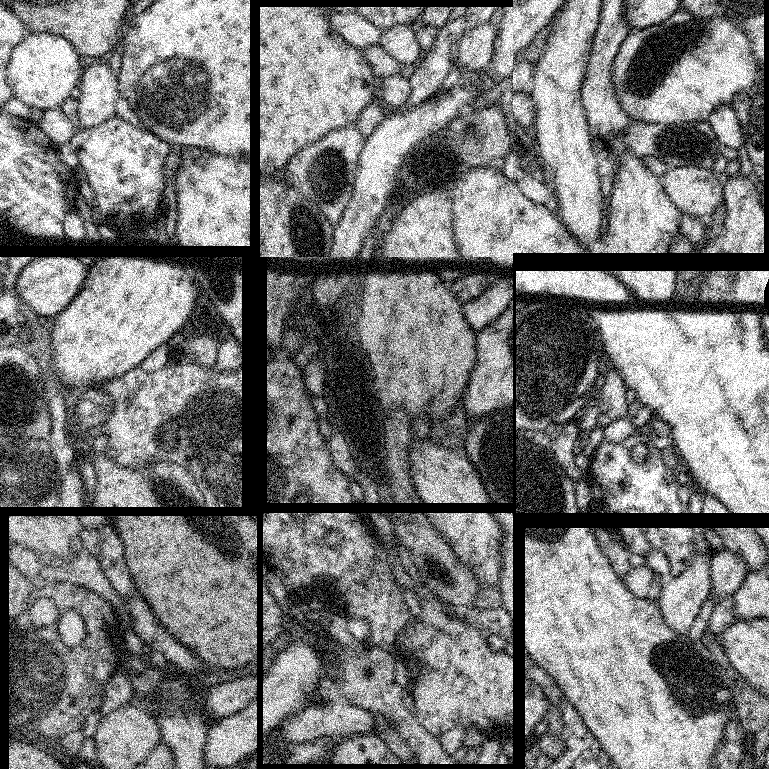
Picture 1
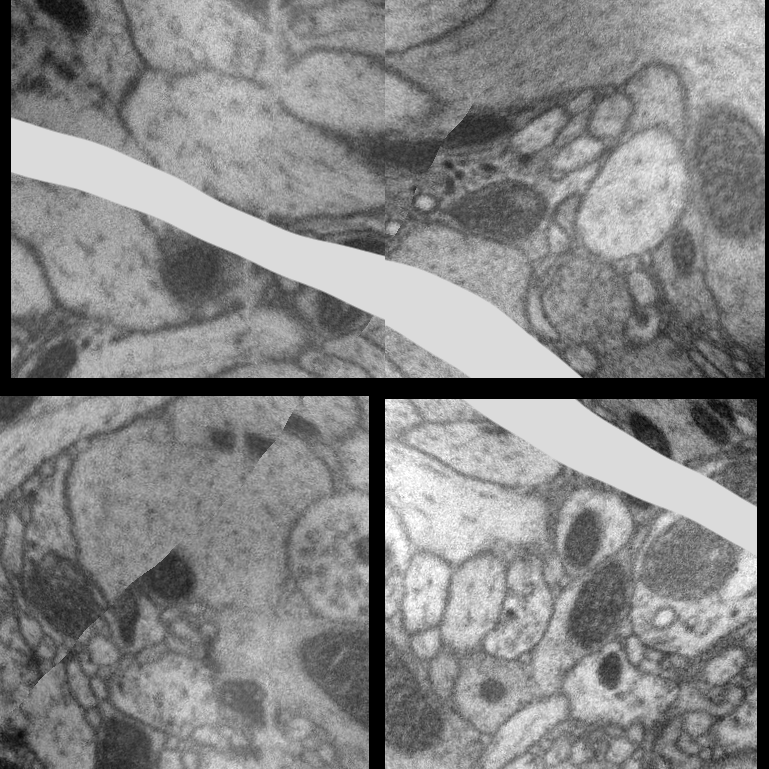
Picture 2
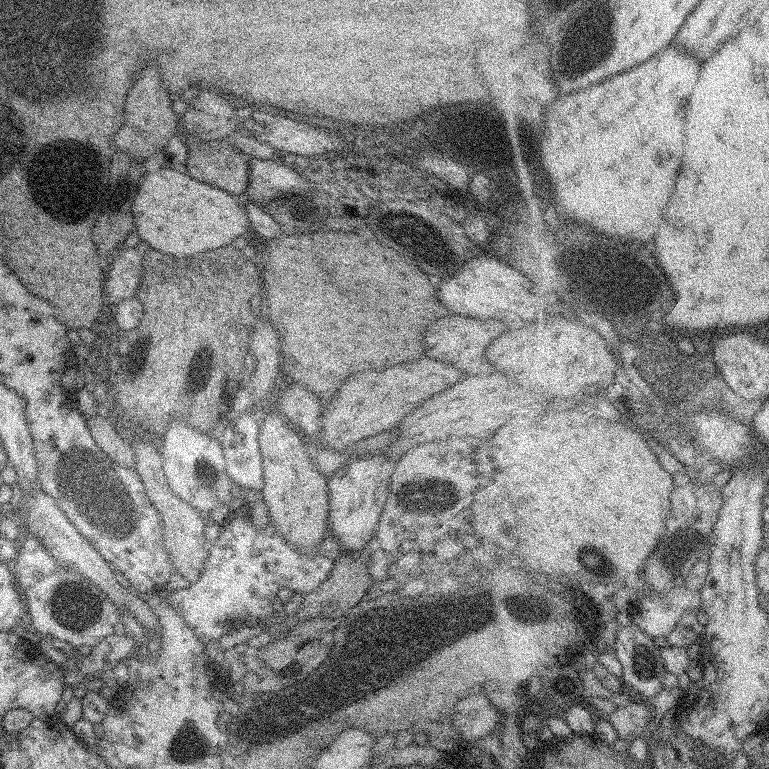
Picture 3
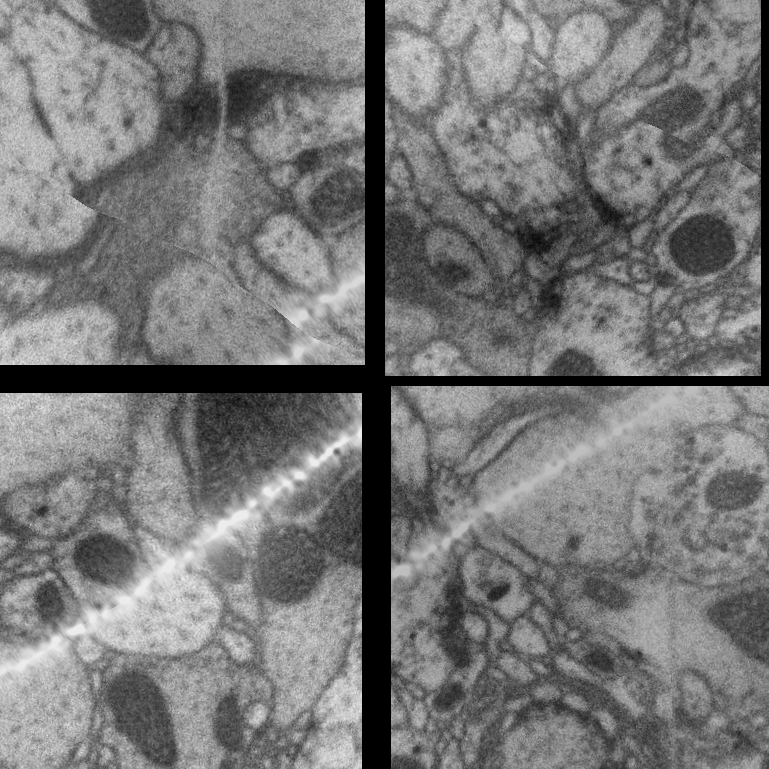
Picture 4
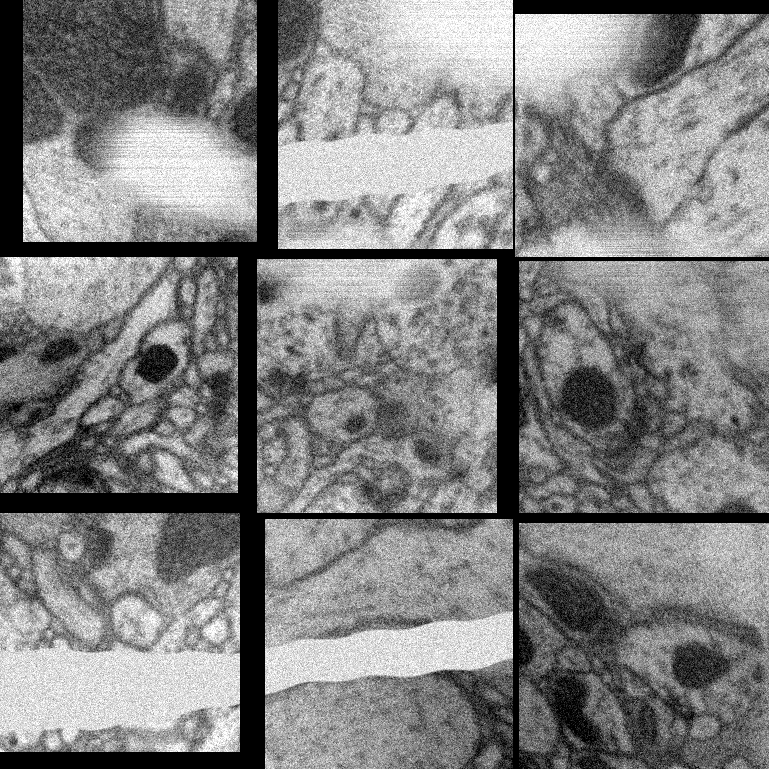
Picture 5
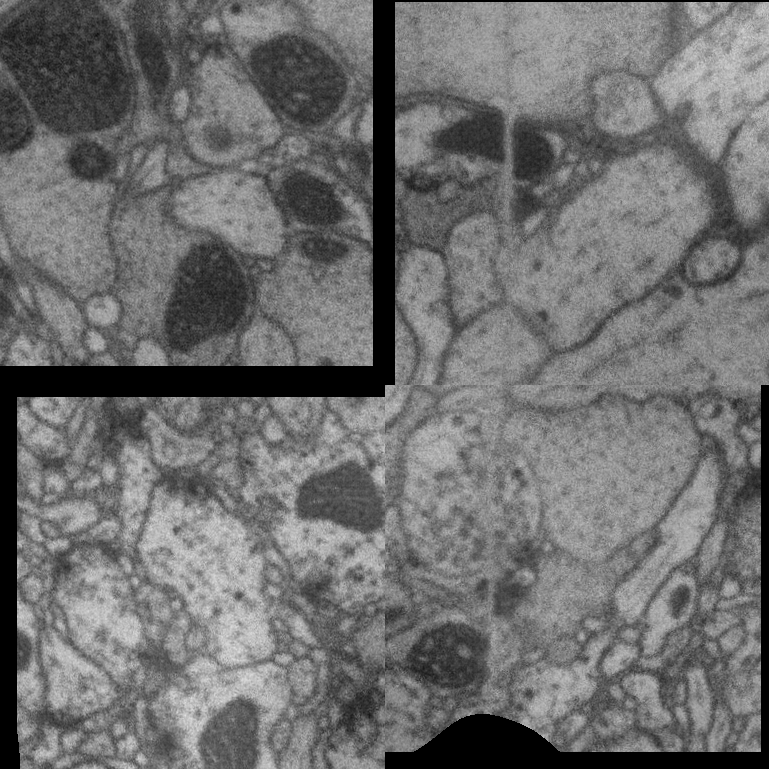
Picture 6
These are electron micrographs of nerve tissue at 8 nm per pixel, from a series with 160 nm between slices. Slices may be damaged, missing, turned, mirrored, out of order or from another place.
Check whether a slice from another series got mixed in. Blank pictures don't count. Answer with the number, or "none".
1

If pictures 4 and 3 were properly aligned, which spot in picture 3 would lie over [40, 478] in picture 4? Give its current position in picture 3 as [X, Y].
[261, 74]

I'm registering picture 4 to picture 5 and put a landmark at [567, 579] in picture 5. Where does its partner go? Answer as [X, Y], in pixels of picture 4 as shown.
[11, 488]

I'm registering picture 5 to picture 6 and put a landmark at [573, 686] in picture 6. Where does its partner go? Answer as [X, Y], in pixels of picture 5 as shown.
[38, 441]

